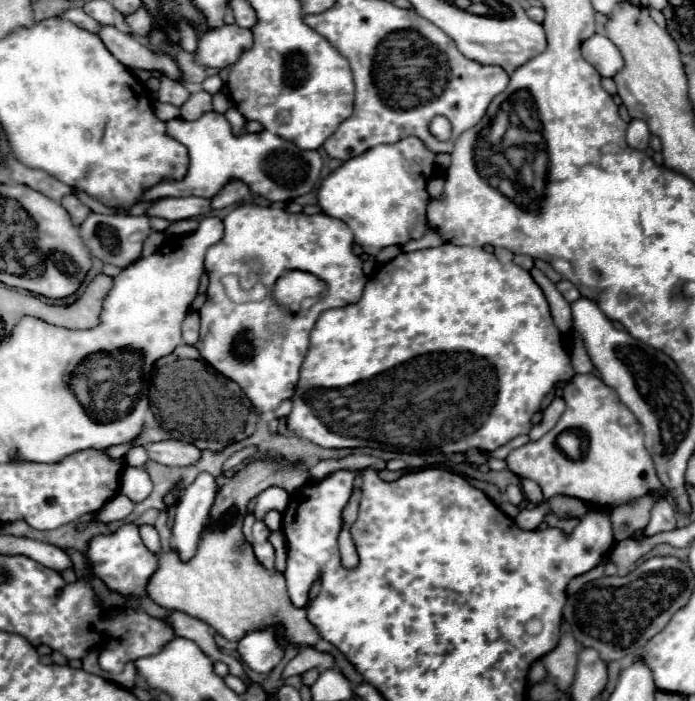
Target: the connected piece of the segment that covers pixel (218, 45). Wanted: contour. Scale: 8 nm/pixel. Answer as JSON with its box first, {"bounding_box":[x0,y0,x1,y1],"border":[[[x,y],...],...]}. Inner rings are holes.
{"bounding_box":[194,25,252,69],"border":[[[224,25],[202,33],[198,39],[198,49],[194,53],[200,65],[224,69],[238,61],[238,55],[252,45],[252,31],[238,25]]]}

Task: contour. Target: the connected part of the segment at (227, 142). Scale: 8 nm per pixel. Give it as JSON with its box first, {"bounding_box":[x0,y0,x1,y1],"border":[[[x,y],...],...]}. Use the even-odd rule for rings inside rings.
{"bounding_box":[142,111,322,203],"border":[[[210,111],[196,121],[172,119],[166,123],[168,135],[186,145],[190,165],[188,173],[180,181],[162,181],[160,185],[148,189],[142,197],[146,199],[162,199],[162,197],[188,197],[198,195],[212,199],[214,191],[226,183],[226,179],[242,179],[254,195],[262,195],[270,203],[290,203],[310,191],[314,191],[320,183],[322,157],[318,151],[302,151],[292,141],[286,141],[272,131],[262,133],[246,133],[240,137],[232,135],[231,127],[224,114]]]}

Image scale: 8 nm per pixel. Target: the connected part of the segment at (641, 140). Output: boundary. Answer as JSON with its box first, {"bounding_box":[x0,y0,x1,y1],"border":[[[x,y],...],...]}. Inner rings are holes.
{"bounding_box":[626,119,650,151],"border":[[[632,119],[628,125],[626,141],[630,147],[638,147],[640,151],[644,151],[648,147],[648,141],[650,141],[650,129],[646,127],[646,121]]]}

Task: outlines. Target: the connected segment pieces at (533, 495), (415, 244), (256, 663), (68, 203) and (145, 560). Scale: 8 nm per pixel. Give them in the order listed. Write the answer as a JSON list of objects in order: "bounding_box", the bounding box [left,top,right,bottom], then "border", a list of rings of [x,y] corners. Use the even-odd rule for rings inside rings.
[{"bounding_box":[520,479,542,503],"border":[[[520,479],[520,483],[522,483],[522,491],[524,491],[528,501],[532,501],[532,503],[540,503],[542,501],[542,491],[540,491],[540,487],[534,481]]]},{"bounding_box":[402,229,444,251],"border":[[[428,229],[422,239],[406,243],[406,245],[402,247],[402,251],[416,251],[416,249],[426,249],[426,247],[438,247],[438,245],[442,245],[442,243],[444,243],[444,239],[440,237],[440,233],[438,233],[436,229]]]},{"bounding_box":[238,629,282,673],"border":[[[274,629],[252,631],[238,641],[238,651],[242,661],[256,673],[270,673],[282,659],[282,651],[276,647]]]},{"bounding_box":[62,195,88,223],"border":[[[66,195],[66,197],[62,199],[62,205],[64,205],[66,211],[72,215],[72,221],[74,221],[74,223],[82,223],[82,221],[84,221],[88,209],[86,209],[74,195]]]},{"bounding_box":[86,525,158,597],"border":[[[122,525],[114,533],[108,535],[94,535],[86,545],[86,559],[90,565],[90,571],[96,579],[100,579],[110,591],[122,595],[122,597],[142,597],[146,595],[146,585],[154,571],[158,569],[158,559],[152,551],[146,549],[146,545],[140,539],[138,525]]]}]

